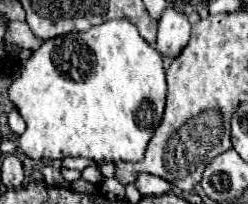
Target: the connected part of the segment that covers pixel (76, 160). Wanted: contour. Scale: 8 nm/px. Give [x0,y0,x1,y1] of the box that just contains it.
[61,157,91,171]

